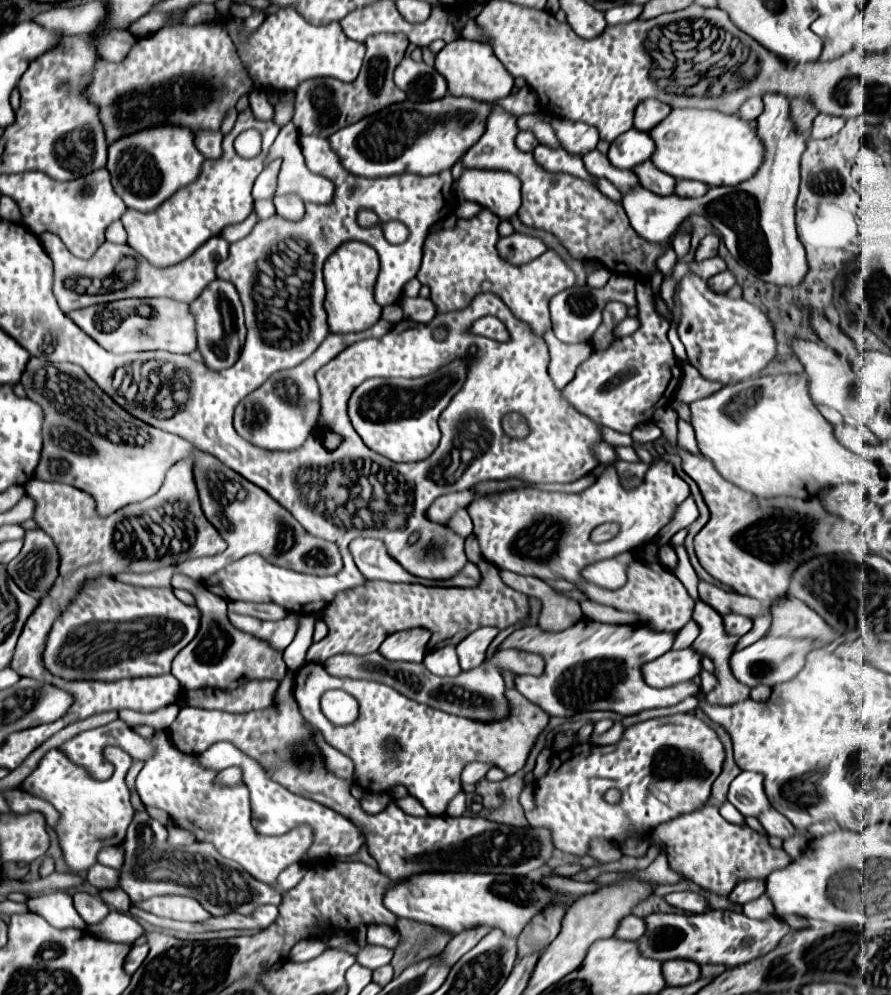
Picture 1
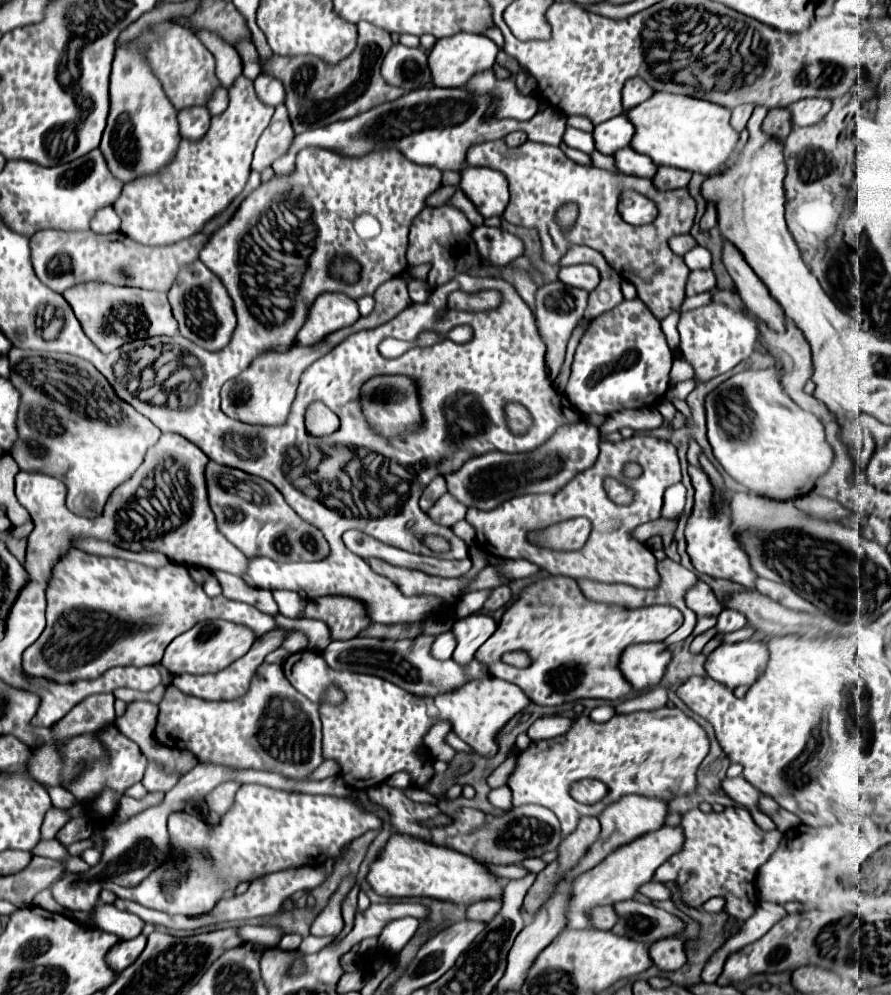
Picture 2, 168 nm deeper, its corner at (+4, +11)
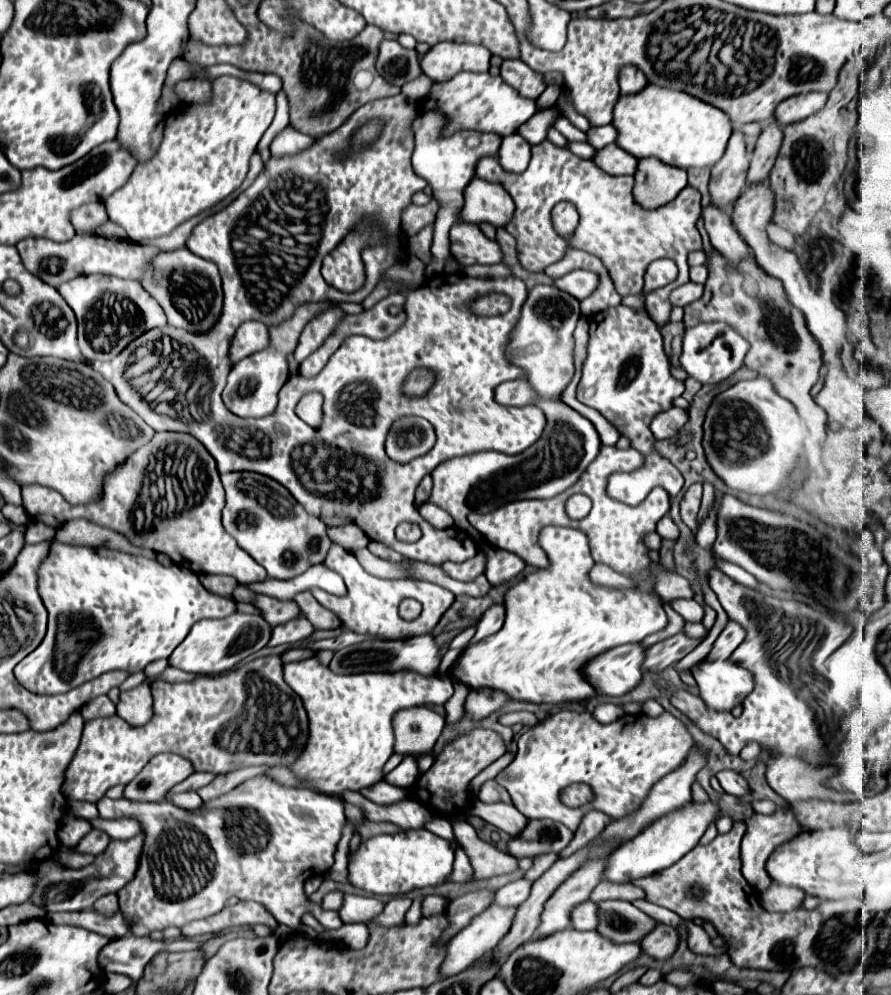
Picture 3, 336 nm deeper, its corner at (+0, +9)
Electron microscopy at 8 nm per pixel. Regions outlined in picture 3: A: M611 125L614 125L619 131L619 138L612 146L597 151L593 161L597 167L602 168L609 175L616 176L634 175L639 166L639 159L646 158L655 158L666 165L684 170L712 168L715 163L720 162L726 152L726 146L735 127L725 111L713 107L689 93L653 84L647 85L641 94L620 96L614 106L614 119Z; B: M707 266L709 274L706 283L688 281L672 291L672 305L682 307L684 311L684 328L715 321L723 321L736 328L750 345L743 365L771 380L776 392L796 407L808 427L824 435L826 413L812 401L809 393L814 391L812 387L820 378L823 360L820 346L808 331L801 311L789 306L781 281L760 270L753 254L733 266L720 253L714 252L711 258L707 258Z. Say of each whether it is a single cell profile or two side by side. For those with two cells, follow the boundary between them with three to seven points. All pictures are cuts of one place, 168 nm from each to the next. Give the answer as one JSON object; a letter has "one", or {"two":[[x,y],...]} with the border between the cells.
{"A":{"two":[[614,144],[617,144],[638,159]]},"B":{"two":[[703,283],[703,293],[696,300],[682,307]]}}

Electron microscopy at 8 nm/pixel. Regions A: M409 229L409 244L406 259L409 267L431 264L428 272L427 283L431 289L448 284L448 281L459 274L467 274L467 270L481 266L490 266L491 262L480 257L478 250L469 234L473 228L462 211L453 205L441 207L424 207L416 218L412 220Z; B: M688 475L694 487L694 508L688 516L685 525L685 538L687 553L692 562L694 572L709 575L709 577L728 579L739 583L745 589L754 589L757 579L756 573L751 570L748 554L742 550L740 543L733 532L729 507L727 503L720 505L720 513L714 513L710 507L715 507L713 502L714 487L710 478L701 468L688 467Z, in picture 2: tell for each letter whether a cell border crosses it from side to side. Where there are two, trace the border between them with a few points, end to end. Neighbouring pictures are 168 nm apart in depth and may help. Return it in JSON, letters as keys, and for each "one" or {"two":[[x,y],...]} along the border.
{"A":"one","B":"one"}

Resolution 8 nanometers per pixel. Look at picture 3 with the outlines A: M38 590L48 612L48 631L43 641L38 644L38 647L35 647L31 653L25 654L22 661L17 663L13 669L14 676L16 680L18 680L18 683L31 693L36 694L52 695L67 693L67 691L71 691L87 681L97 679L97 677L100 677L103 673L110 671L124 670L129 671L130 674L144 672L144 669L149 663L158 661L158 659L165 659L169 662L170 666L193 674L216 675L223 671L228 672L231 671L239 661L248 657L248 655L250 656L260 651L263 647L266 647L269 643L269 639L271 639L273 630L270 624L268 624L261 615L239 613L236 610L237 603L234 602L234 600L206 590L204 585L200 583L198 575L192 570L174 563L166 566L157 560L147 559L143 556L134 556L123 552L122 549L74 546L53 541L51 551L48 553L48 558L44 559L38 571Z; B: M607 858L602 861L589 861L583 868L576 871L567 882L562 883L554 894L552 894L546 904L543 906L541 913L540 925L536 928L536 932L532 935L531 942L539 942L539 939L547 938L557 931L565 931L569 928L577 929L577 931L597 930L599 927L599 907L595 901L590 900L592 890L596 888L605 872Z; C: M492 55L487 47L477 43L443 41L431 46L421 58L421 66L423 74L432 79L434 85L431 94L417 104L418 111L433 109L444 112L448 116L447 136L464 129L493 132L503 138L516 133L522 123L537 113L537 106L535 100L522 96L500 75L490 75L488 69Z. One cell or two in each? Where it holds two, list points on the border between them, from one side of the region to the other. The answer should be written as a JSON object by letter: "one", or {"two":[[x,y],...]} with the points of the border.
{"A":{"two":[[237,612],[229,614],[224,618],[198,620],[173,649],[167,660]]},"B":{"two":[[589,900],[584,900],[571,912],[570,918],[573,927]]},"C":{"two":[[487,72],[461,70],[444,82],[434,83]]}}

